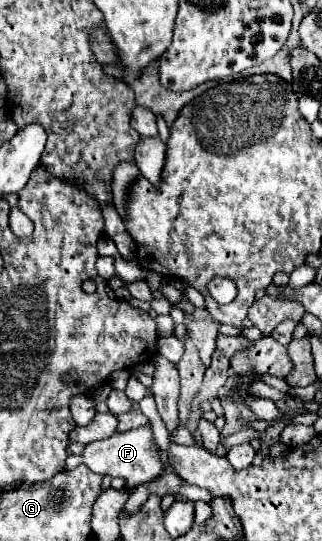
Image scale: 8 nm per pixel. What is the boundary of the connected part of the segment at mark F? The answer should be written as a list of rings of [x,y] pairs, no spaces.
[[[149,425],[139,427],[139,429],[131,429],[127,433],[115,433],[113,437],[103,439],[101,443],[87,445],[81,455],[69,455],[67,457],[63,471],[75,469],[81,463],[85,463],[91,471],[99,471],[101,475],[123,477],[129,487],[137,487],[139,483],[147,483],[153,477],[159,477],[163,473],[163,465],[161,465],[159,455],[157,455],[157,443],[153,439],[153,433],[151,433]]]

